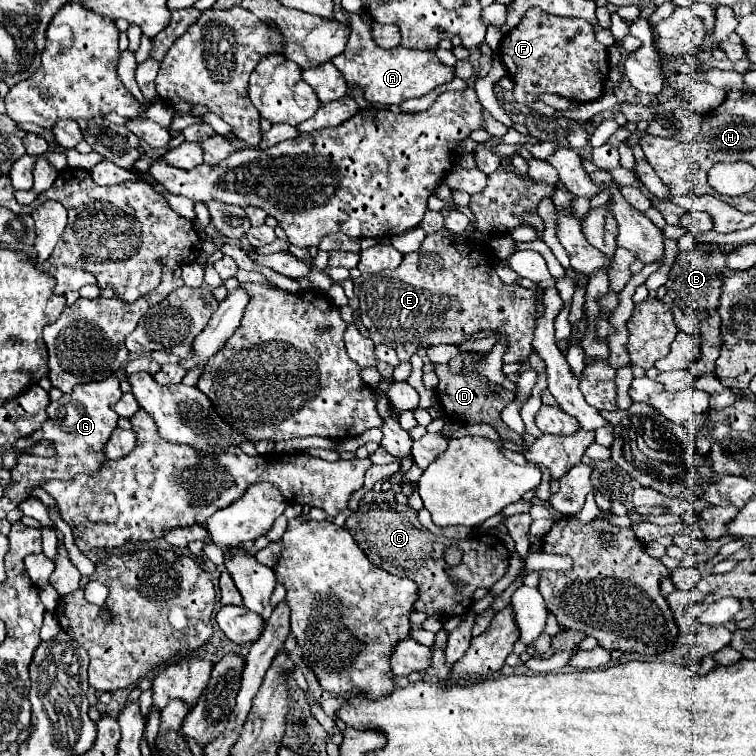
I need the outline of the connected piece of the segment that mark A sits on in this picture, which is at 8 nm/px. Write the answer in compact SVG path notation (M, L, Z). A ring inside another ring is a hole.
M343 10L347 16L347 26L351 30L349 42L345 46L345 52L335 56L331 62L337 66L337 70L343 74L345 82L349 88L361 88L363 96L371 104L401 104L403 100L409 98L419 98L429 94L441 84L447 84L453 80L453 68L443 66L435 52L413 52L403 46L397 46L393 50L383 50L381 46L373 44L373 36L369 34L369 16L359 18L357 14L349 14Z

